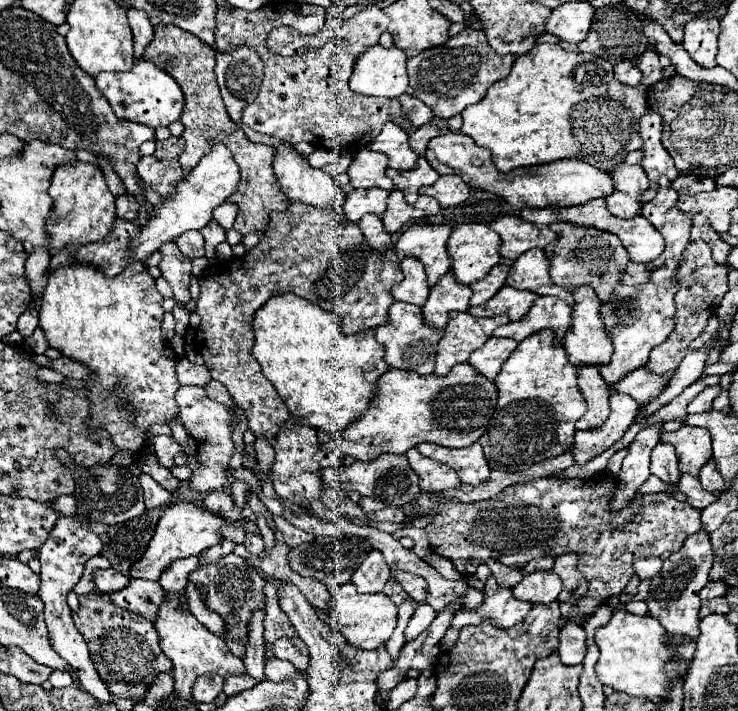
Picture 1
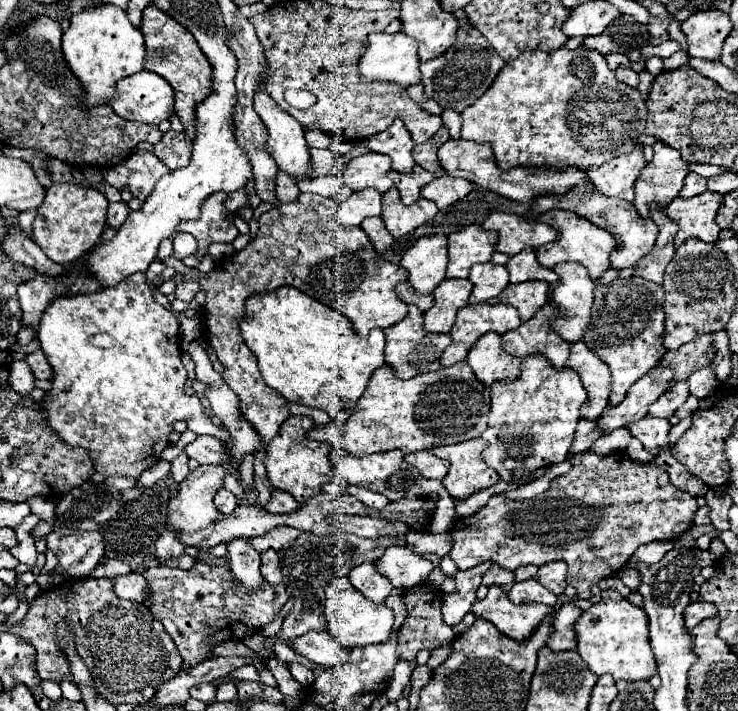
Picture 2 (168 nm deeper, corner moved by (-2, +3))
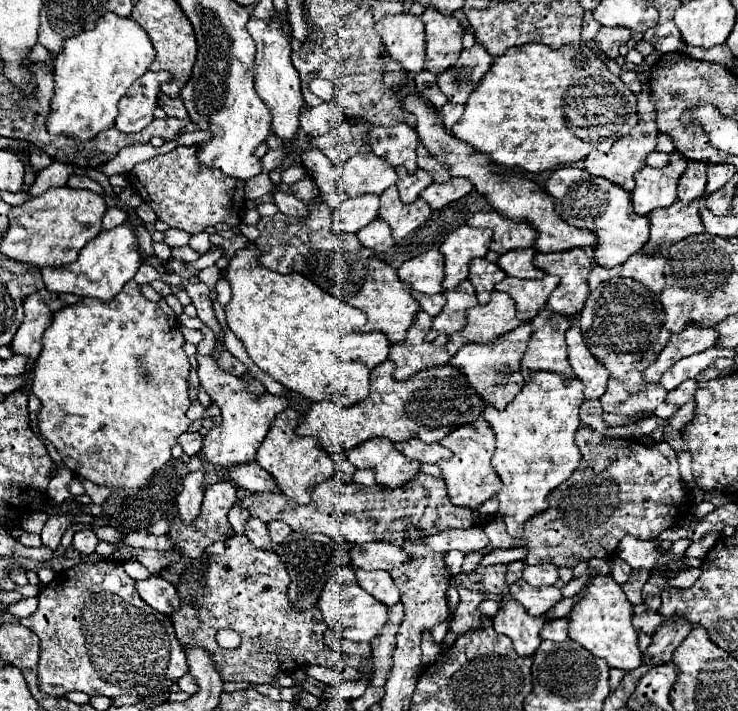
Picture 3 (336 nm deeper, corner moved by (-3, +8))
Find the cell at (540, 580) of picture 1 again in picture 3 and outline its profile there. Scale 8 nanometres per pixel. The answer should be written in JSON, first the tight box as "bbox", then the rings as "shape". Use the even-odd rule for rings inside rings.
{"bbox":[510,579,562,615],"shape":[[[518,579],[510,585],[510,595],[518,603],[524,605],[524,609],[530,615],[544,615],[550,607],[554,607],[562,595],[558,587],[530,587],[524,579]]]}

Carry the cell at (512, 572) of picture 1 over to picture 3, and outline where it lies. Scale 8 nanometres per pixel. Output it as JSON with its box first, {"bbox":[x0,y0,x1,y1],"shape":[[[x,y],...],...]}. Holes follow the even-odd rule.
{"bbox":[454,565,508,597],"shape":[[[490,565],[480,567],[471,573],[454,575],[460,585],[464,585],[470,591],[492,591],[500,597],[508,597],[508,585],[506,585],[506,565]]]}

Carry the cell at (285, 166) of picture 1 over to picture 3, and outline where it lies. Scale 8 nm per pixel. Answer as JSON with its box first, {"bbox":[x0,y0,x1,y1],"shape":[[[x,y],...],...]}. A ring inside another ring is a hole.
{"bbox":[246,15,304,143],"shape":[[[278,15],[266,23],[260,21],[256,17],[250,17],[246,29],[252,35],[252,39],[256,41],[256,63],[254,63],[254,87],[258,97],[268,105],[270,115],[272,115],[272,135],[276,135],[278,139],[282,139],[284,143],[290,143],[296,137],[296,131],[300,129],[298,123],[298,115],[300,115],[300,107],[304,103],[302,93],[300,93],[300,77],[298,71],[292,67],[290,63],[290,39],[282,35],[280,31],[282,21],[278,19]]]}

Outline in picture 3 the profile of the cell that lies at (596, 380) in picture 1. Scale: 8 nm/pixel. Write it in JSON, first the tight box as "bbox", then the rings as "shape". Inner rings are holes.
{"bbox":[566,325,610,399],"shape":[[[572,325],[566,331],[566,343],[568,343],[568,363],[572,365],[574,375],[584,383],[584,397],[600,399],[600,395],[606,391],[610,373],[588,351],[578,325]]]}

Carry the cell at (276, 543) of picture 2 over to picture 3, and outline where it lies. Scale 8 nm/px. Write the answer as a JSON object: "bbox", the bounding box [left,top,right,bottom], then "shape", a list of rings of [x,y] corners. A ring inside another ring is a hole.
{"bbox":[270,521,292,545],"shape":[[[272,521],[270,523],[270,539],[272,539],[274,545],[282,543],[284,537],[288,537],[290,533],[292,533],[292,529],[290,529],[288,523],[282,523],[282,521]]]}

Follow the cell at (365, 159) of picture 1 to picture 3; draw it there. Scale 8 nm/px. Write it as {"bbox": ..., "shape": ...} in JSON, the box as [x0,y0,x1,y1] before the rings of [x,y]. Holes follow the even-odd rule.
{"bbox":[338,153,398,197],"shape":[[[360,153],[346,161],[342,167],[342,179],[338,191],[344,191],[348,197],[358,197],[364,193],[380,195],[384,189],[394,185],[398,179],[394,167],[378,155]]]}

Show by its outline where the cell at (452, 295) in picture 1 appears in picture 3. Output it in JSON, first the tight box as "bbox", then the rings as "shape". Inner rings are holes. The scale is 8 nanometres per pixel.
{"bbox":[428,279,478,339],"shape":[[[464,279],[458,287],[454,287],[454,291],[442,291],[442,295],[446,297],[446,305],[432,319],[432,329],[428,331],[428,337],[432,339],[438,337],[440,333],[452,335],[460,331],[466,325],[466,309],[478,303],[474,287],[468,279]]]}

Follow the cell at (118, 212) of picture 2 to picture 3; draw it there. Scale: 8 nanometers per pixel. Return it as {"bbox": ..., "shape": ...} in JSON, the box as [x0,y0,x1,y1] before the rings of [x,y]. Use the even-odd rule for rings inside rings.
{"bbox":[102,207,128,229],"shape":[[[110,207],[106,213],[104,213],[104,223],[102,227],[104,229],[114,229],[116,225],[122,225],[124,221],[128,219],[128,213],[120,207]]]}

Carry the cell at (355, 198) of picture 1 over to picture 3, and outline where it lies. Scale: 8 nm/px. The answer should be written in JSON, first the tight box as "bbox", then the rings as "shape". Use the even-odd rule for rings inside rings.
{"bbox":[332,195,380,233],"shape":[[[360,195],[346,199],[332,215],[336,233],[356,233],[378,217],[380,195]]]}

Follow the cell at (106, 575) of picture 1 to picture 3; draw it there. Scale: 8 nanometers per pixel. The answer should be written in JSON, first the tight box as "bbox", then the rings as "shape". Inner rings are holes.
{"bbox":[136,575,180,615],"shape":[[[150,575],[148,579],[136,581],[136,591],[142,597],[142,601],[146,601],[150,607],[154,607],[164,615],[170,615],[180,605],[174,585],[166,583],[162,575]]]}

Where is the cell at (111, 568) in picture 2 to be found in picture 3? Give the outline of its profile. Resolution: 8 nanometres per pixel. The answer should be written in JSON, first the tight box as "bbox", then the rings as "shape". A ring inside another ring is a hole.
{"bbox":[124,561,150,579],"shape":[[[128,561],[128,563],[124,563],[124,571],[132,577],[132,579],[146,579],[150,573],[148,573],[148,569],[144,567],[144,565],[140,565],[138,561]]]}

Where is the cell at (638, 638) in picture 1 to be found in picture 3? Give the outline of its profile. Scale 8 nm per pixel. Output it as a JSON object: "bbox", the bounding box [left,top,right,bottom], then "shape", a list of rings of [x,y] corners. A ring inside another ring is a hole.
{"bbox":[568,575,642,671],"shape":[[[596,575],[590,581],[588,593],[572,607],[568,619],[570,619],[570,639],[580,643],[592,655],[606,659],[610,667],[632,671],[642,665],[638,631],[632,625],[634,605],[626,599],[622,587],[610,575]]]}

